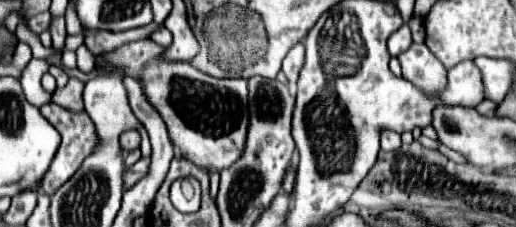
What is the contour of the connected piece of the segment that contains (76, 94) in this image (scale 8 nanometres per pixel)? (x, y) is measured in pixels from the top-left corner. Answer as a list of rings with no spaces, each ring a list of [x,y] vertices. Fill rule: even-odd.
[[[71,76],[69,78],[69,84],[65,86],[65,88],[61,88],[61,90],[55,90],[53,92],[53,102],[57,102],[59,106],[67,106],[69,110],[83,110],[83,82],[79,80],[79,78],[75,78],[75,76]]]

